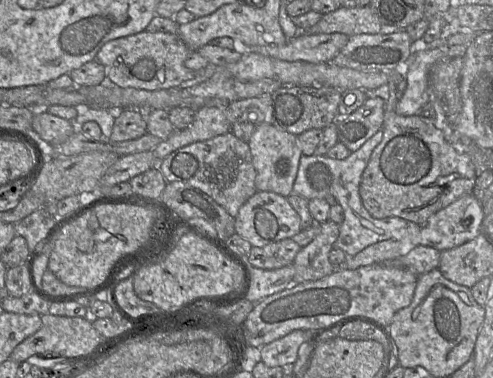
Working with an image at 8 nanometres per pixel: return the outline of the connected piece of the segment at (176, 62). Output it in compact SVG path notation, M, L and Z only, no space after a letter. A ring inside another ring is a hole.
M142 31L105 43L96 55L106 71L107 82L121 88L136 88L149 91L178 87L196 79L196 72L185 66L190 49L179 38L166 32Z

